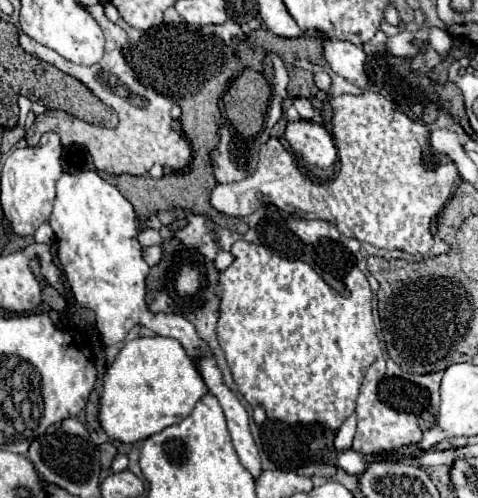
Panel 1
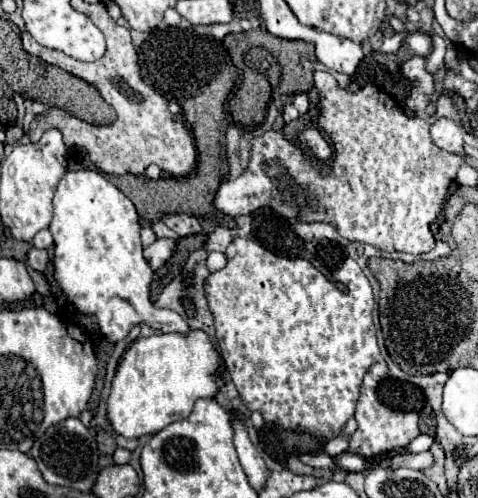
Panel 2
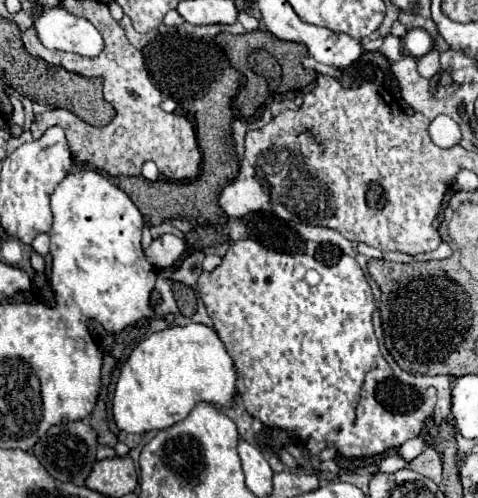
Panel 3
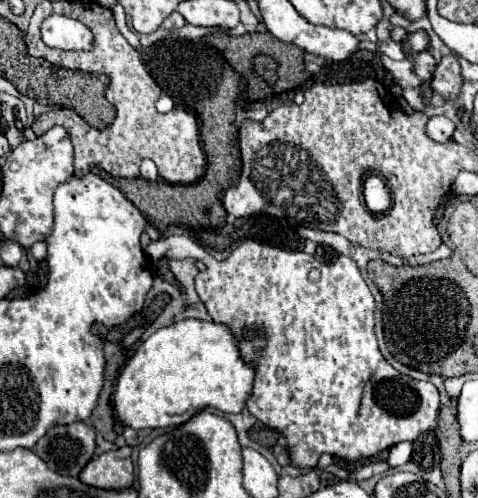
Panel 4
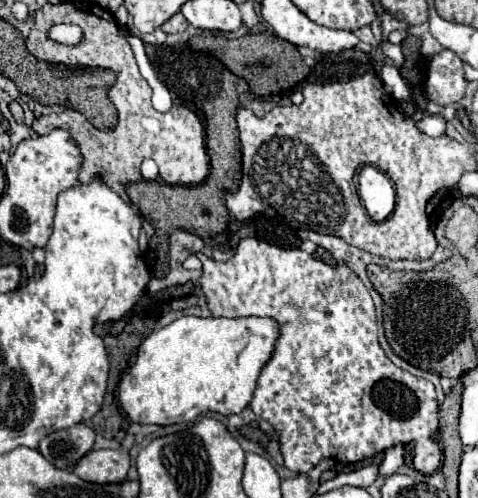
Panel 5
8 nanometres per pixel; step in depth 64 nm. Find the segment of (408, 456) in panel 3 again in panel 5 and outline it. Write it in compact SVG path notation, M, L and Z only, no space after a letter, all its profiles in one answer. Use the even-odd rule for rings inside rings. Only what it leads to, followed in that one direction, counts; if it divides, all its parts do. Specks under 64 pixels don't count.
M396 444L396 446L388 448L386 450L386 456L384 456L384 462L380 464L380 474L382 476L394 474L404 464L404 456L406 456L406 446Z

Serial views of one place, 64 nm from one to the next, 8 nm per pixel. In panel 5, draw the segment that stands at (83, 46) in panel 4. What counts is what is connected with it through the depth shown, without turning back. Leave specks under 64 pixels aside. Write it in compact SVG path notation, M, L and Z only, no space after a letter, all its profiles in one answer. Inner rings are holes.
M52 24L48 28L48 38L52 42L58 42L58 44L78 46L82 42L82 38L84 38L84 32L76 24Z

